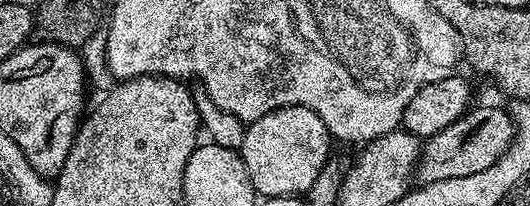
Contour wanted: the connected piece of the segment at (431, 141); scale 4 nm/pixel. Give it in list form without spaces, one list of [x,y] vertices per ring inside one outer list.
[[[480,105],[469,108],[464,116],[460,117],[450,127],[438,131],[438,135],[427,138],[423,142],[420,157],[416,160],[414,168],[414,177],[420,185],[429,185],[430,183],[442,183],[442,179],[462,179],[466,175],[478,175],[486,171],[497,161],[514,139],[514,122],[507,108],[495,109],[492,105]]]

